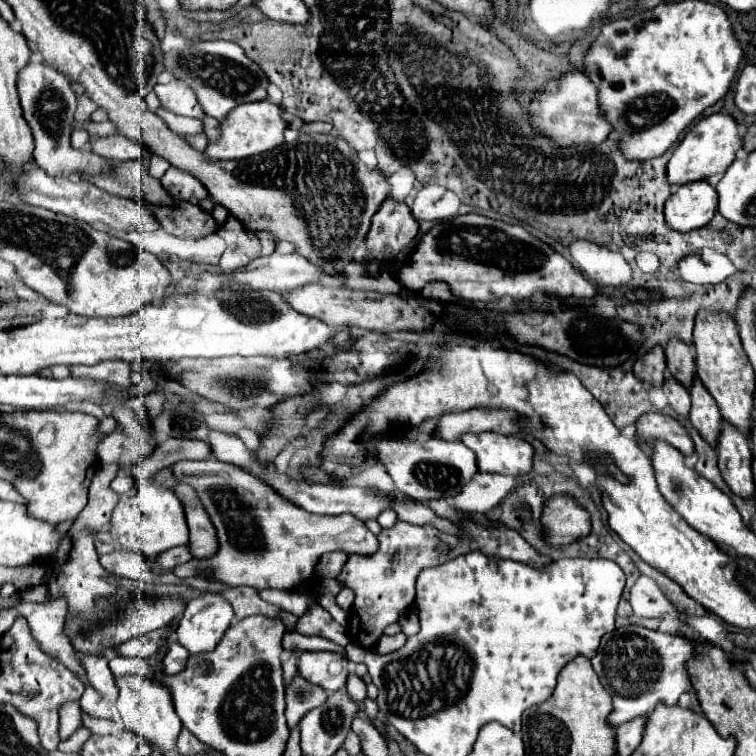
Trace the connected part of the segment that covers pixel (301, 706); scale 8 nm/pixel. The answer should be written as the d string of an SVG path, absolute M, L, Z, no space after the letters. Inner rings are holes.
M295 674L291 684L285 686L285 718L287 726L295 728L299 720L313 708L319 708L327 700L327 692L319 688L317 684L311 684L309 680L303 680L303 676Z

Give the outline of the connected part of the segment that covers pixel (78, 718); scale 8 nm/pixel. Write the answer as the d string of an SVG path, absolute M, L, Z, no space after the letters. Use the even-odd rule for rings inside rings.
M79 700L64 704L59 711L60 740L66 740L82 726L82 711Z

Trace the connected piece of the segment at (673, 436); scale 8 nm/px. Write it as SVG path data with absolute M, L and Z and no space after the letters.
M649 412L643 414L637 422L637 442L649 442L649 440L665 440L671 446L675 446L679 452L683 452L683 456L691 456L695 452L695 444L687 432L687 428L675 420L673 416L665 416L661 412Z

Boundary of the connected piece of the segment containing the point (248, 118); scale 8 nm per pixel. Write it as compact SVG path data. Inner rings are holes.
M267 100L263 102L251 102L237 106L221 124L221 136L217 142L209 142L205 156L211 160L239 160L247 156L255 156L259 152L267 152L271 148L277 148L283 144L283 132L287 130L287 120L283 118L285 108L271 104Z

